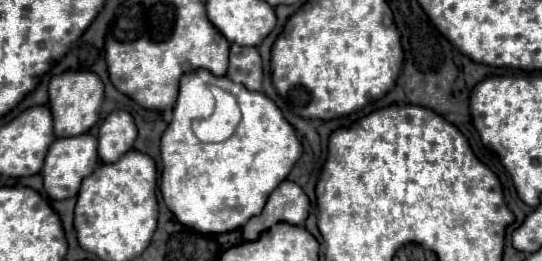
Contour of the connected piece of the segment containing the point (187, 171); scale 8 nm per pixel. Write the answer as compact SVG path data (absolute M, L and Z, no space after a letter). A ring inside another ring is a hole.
M191 70L183 74L181 78L181 88L179 88L179 98L175 102L175 112L173 120L167 126L167 130L161 136L161 160L163 160L163 174L161 174L161 196L167 204L167 208L175 214L175 218L193 230L199 230L203 234L221 234L221 232L231 232L235 228L241 228L251 216L257 216L263 212L263 206L267 202L267 196L287 178L295 162L301 158L303 146L301 140L297 138L295 128L285 120L277 104L265 96L263 92L251 92L243 84L237 84L229 80L227 76L215 76L209 70ZM209 86L217 86L233 94L241 106L241 122L239 130L225 140L217 144L205 144L197 140L197 136L191 130L193 120L203 120L213 112L213 96L209 92Z

